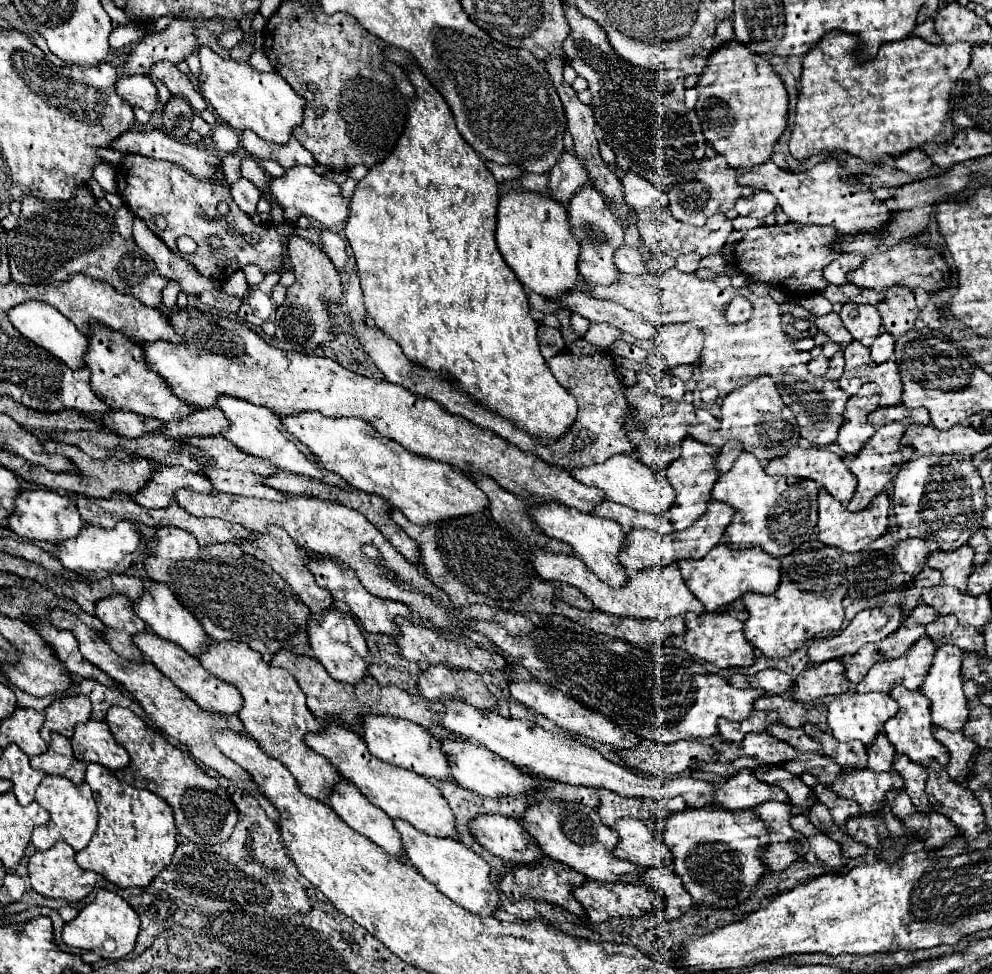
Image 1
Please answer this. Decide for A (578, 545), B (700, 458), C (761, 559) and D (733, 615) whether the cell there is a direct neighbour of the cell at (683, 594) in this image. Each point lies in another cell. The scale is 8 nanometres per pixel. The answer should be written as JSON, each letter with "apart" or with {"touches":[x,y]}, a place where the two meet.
{"A":{"touches":[599,577]},"B":"apart","C":{"touches":[690,589]},"D":{"touches":[695,613]}}

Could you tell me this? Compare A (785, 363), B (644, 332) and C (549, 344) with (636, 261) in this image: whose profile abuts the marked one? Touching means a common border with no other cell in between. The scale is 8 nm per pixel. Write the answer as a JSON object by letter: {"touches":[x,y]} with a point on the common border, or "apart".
{"A":{"touches":[634,275]},"B":"apart","C":"apart"}

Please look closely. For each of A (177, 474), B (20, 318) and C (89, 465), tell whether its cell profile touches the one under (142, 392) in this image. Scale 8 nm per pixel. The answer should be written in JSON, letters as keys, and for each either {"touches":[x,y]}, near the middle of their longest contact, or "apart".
{"A":"apart","B":{"touches":[86,351]},"C":"apart"}

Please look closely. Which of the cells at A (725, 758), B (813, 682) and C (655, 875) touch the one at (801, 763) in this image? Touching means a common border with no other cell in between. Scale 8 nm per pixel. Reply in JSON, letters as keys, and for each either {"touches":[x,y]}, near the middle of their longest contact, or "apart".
{"A":{"touches":[791,759]},"B":"apart","C":"apart"}

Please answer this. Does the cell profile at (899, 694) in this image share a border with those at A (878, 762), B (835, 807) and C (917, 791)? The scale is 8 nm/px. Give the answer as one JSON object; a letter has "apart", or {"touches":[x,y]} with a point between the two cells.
{"A":{"touches":[890,742]},"B":"apart","C":{"touches":[911,759]}}

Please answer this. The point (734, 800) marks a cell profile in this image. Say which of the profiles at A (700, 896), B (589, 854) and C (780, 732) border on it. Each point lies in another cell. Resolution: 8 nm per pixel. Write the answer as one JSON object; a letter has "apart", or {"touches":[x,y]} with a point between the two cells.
{"A":{"touches":[731,809]},"B":"apart","C":"apart"}

